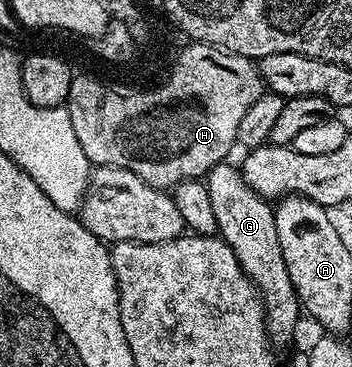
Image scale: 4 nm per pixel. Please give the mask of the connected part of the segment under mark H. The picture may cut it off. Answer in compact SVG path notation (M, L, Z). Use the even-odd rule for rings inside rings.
M188 44L184 54L180 54L176 60L179 63L179 69L176 70L174 86L172 88L162 88L161 90L119 90L118 88L105 88L104 86L92 86L90 81L77 81L74 86L70 86L68 101L66 103L70 112L70 124L74 124L74 136L78 136L78 144L82 144L82 152L86 152L89 163L96 166L117 166L126 168L134 172L146 183L147 186L157 188L174 188L180 182L191 182L193 180L203 179L210 173L214 167L225 161L231 152L232 146L237 145L238 124L242 121L242 116L246 116L246 111L250 109L250 104L258 100L262 93L262 79L259 71L253 66L249 59L243 58L241 54L230 54L227 50L221 50L215 46L207 44Z

